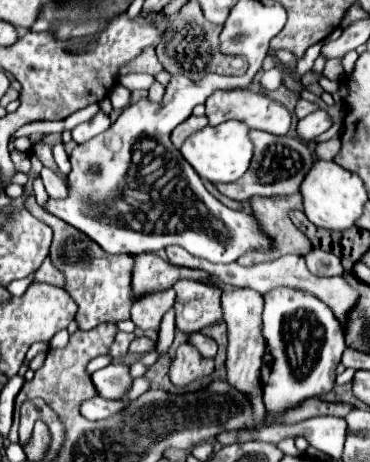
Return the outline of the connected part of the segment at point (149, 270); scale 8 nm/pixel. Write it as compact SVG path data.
M140 253L140 255L136 255L134 273L132 273L132 285L134 285L132 302L138 299L142 293L170 289L180 279L194 279L194 281L202 281L212 287L218 287L216 283L210 281L210 275L204 271L176 267L176 265L160 259L156 253Z

